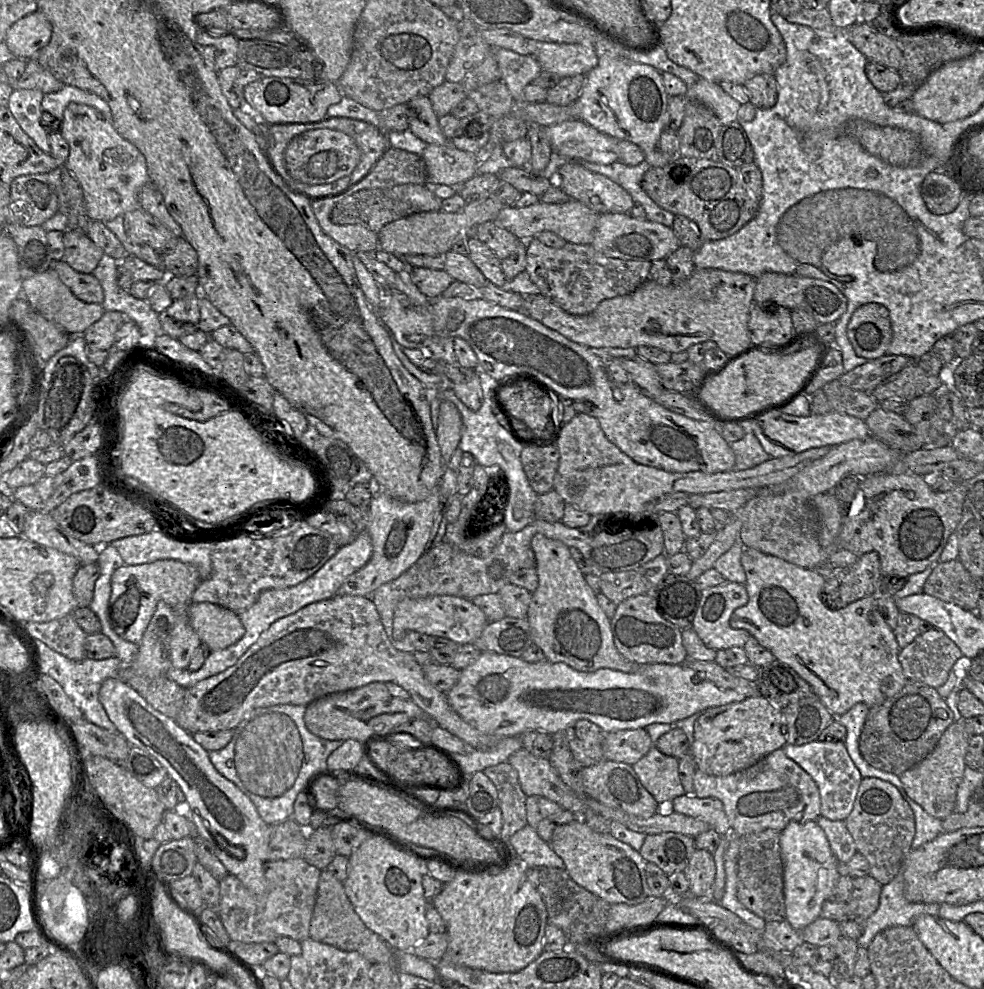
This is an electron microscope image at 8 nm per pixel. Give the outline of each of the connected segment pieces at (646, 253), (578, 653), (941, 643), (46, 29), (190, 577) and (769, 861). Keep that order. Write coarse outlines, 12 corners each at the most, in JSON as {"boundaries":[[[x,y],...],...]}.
{"boundaries":[[[627,213],[599,215],[591,245],[608,258],[664,260],[670,227]],[[531,539],[526,619],[551,663],[635,673],[569,547]],[[931,629],[899,651],[906,679],[934,689],[963,657]],[[36,11],[8,29],[4,43],[30,60],[49,43],[51,23]],[[164,559],[112,574],[113,630],[139,644],[159,601],[186,610],[198,569]],[[779,831],[739,836],[739,902],[785,920]]]}

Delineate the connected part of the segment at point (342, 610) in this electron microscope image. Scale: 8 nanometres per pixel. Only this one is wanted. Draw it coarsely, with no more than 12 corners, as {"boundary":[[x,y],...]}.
{"boundary":[[370,597],[273,622],[186,688],[175,721],[235,729],[257,708],[393,682],[469,749],[478,731],[392,645]]}

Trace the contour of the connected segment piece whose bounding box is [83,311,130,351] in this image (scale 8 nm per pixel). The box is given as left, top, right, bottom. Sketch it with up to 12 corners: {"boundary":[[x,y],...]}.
{"boundary":[[105,311],[83,334],[90,350],[109,351],[115,335],[130,320]]}

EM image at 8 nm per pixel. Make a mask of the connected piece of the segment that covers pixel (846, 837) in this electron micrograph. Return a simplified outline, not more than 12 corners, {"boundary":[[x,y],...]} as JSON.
{"boundary":[[819,816],[836,859],[847,864],[857,850],[845,821]]}

